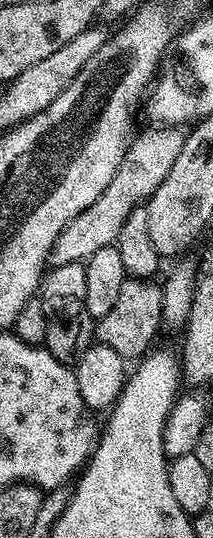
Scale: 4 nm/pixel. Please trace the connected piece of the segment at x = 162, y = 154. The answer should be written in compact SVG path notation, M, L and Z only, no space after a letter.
M148 126L133 137L134 147L129 150L129 156L123 157L114 178L106 185L106 190L98 196L94 204L85 211L74 216L58 233L50 255L52 266L62 264L85 263L98 248L106 248L115 243L126 216L145 200L162 184L174 162L183 157L187 145L187 129L181 126Z

